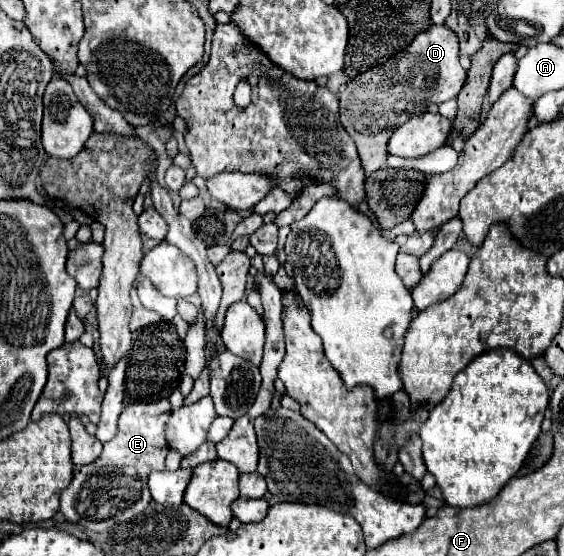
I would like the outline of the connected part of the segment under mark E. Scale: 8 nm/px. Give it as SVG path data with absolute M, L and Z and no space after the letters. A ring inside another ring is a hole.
M157 399L149 403L131 403L123 407L119 415L117 435L103 443L103 453L83 467L75 467L75 477L71 485L61 493L59 511L65 519L85 531L107 531L133 515L139 515L149 503L147 477L155 469L165 469L165 455L169 451L165 441L165 425L171 415L169 399ZM125 471L135 471L135 487L129 487ZM133 493L137 495L133 497Z

